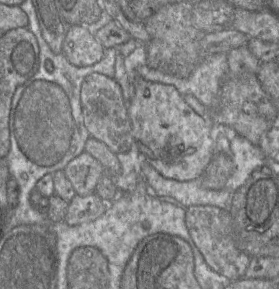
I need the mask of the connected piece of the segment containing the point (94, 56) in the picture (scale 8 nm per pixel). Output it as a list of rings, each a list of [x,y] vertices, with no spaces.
[[[70,26],[67,30],[62,54],[75,67],[92,66],[101,61],[105,48],[83,26]]]

